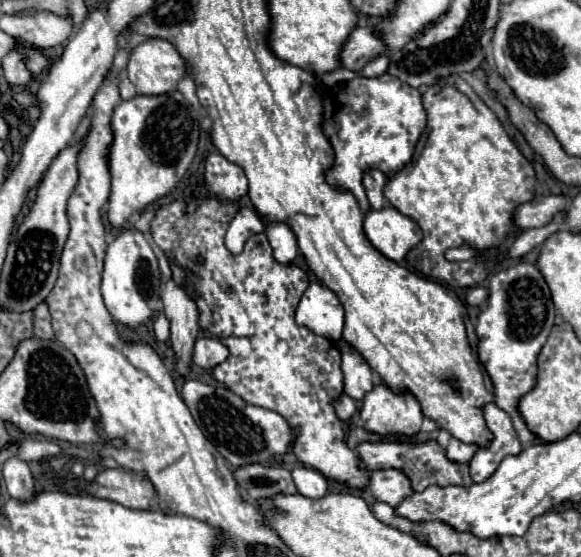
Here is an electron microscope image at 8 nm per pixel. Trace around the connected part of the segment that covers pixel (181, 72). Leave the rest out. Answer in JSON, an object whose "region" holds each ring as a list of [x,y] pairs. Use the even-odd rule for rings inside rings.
{"region":[[[146,39],[132,51],[126,73],[138,95],[164,95],[186,77],[186,63],[170,41]]]}

